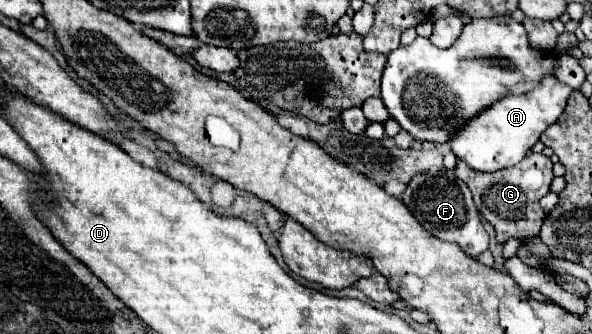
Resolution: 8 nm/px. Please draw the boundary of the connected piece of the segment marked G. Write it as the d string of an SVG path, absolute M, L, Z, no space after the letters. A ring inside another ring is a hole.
M529 153L521 163L511 169L495 171L495 173L479 173L471 169L467 163L457 161L455 175L467 183L473 193L473 201L479 213L495 227L497 241L505 243L509 237L525 239L539 235L545 213L539 209L539 197L549 193L549 183L553 179L553 163L543 153Z

